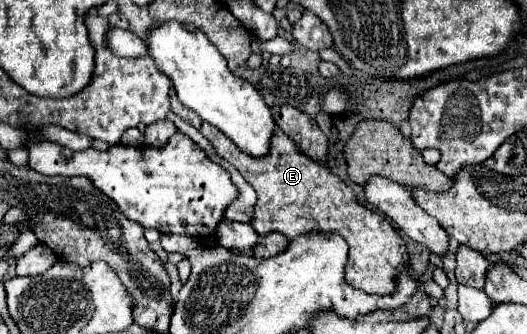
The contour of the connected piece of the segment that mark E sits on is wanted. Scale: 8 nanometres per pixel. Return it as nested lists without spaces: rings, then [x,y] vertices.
[[[199,117],[191,121],[215,147],[215,151],[229,161],[245,181],[257,191],[255,217],[251,227],[259,235],[269,235],[273,231],[285,235],[287,239],[295,239],[305,233],[327,233],[327,235],[343,235],[349,245],[349,259],[345,265],[345,281],[355,289],[361,289],[371,295],[391,295],[395,293],[395,277],[407,269],[409,253],[403,237],[395,231],[393,223],[377,211],[361,205],[353,191],[327,167],[317,161],[311,161],[291,139],[283,133],[273,137],[271,153],[267,157],[255,159],[237,149],[233,141],[229,141],[221,131],[213,125],[203,123]]]

